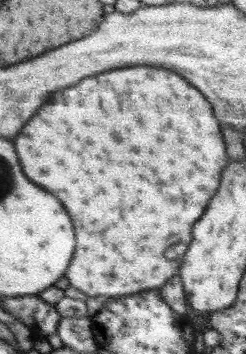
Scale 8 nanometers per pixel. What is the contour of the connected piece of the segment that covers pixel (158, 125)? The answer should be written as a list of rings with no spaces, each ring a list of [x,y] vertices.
[[[128,66],[124,69],[114,69],[90,79],[82,79],[82,83],[76,83],[66,91],[58,91],[56,109],[54,109],[54,103],[46,103],[46,107],[42,107],[42,111],[38,111],[38,115],[34,115],[30,123],[26,123],[26,131],[20,131],[16,139],[18,139],[18,155],[22,155],[22,167],[26,167],[26,175],[30,175],[34,183],[42,183],[46,191],[54,191],[54,195],[58,195],[58,199],[66,207],[74,227],[78,227],[78,259],[74,259],[74,263],[70,263],[66,271],[66,279],[70,281],[70,287],[76,287],[88,297],[96,298],[103,298],[104,295],[110,299],[120,298],[130,293],[146,291],[146,289],[158,289],[172,275],[178,273],[184,253],[192,241],[192,225],[202,217],[208,201],[214,197],[220,185],[220,173],[226,167],[226,159],[228,159],[224,141],[218,129],[218,121],[212,113],[210,103],[204,99],[204,95],[178,73],[172,73],[168,69],[158,69],[158,67]]]

